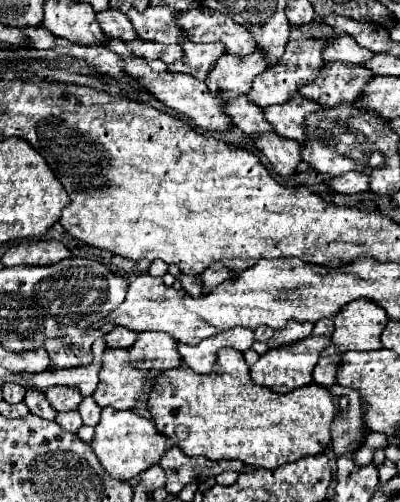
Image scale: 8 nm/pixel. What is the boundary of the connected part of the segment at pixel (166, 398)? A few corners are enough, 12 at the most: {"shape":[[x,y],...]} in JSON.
{"shape":[[243,353],[155,377],[147,409],[185,455],[275,469],[323,453],[339,403],[279,395]]}

